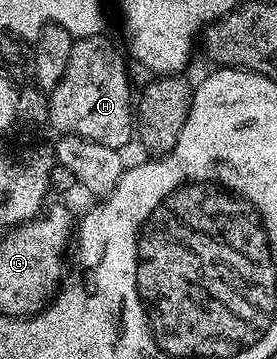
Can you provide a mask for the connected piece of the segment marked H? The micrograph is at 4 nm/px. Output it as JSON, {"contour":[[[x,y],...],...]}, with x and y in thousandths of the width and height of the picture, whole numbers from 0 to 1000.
{"contour":[[[375,95],[365,100],[292,100],[267,114],[260,128],[260,150],[249,159],[249,178],[235,192],[235,206],[220,217],[209,237],[199,245],[181,248],[173,279],[173,329],[181,354],[202,357],[202,370],[235,379],[289,379],[307,384],[321,396],[350,396],[365,407],[394,407],[397,412],[422,412],[433,418],[455,415],[455,401],[469,396],[473,379],[480,390],[480,256],[473,267],[473,212],[458,203],[458,167],[462,159],[451,153],[448,136],[412,123],[397,111],[397,97]]]}

